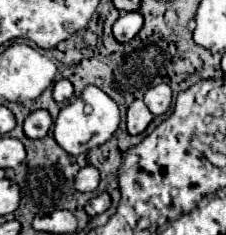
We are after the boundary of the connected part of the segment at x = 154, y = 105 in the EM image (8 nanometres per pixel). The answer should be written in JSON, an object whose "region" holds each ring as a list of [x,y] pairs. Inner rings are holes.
{"region":[[[166,83],[152,87],[144,95],[144,103],[152,111],[152,115],[164,115],[172,103],[172,89]]]}

